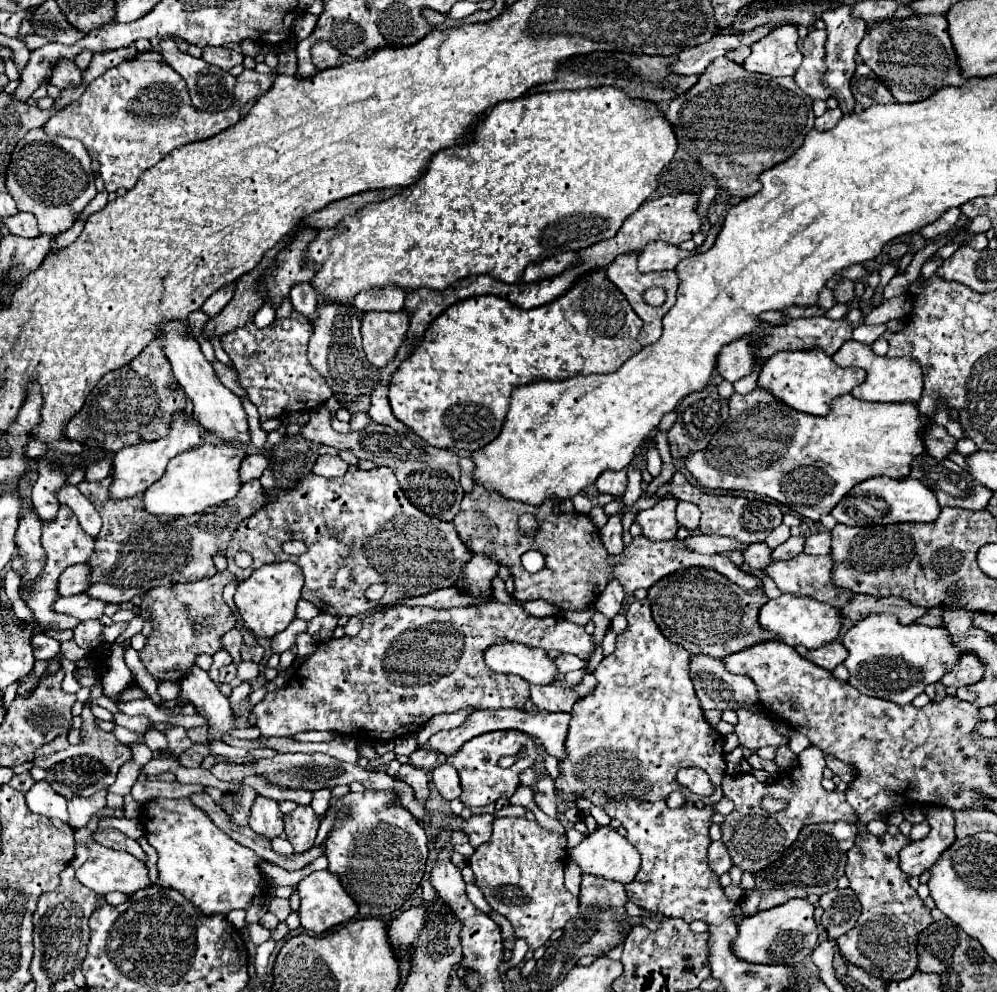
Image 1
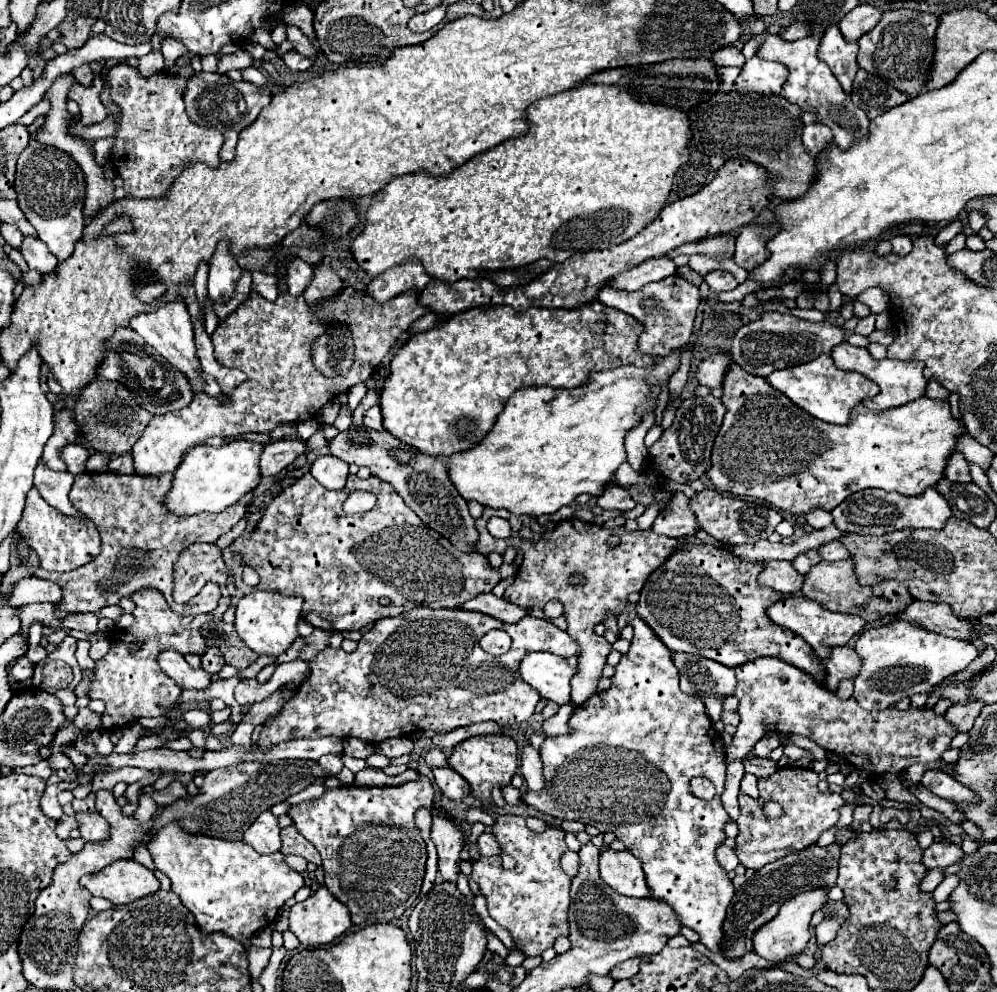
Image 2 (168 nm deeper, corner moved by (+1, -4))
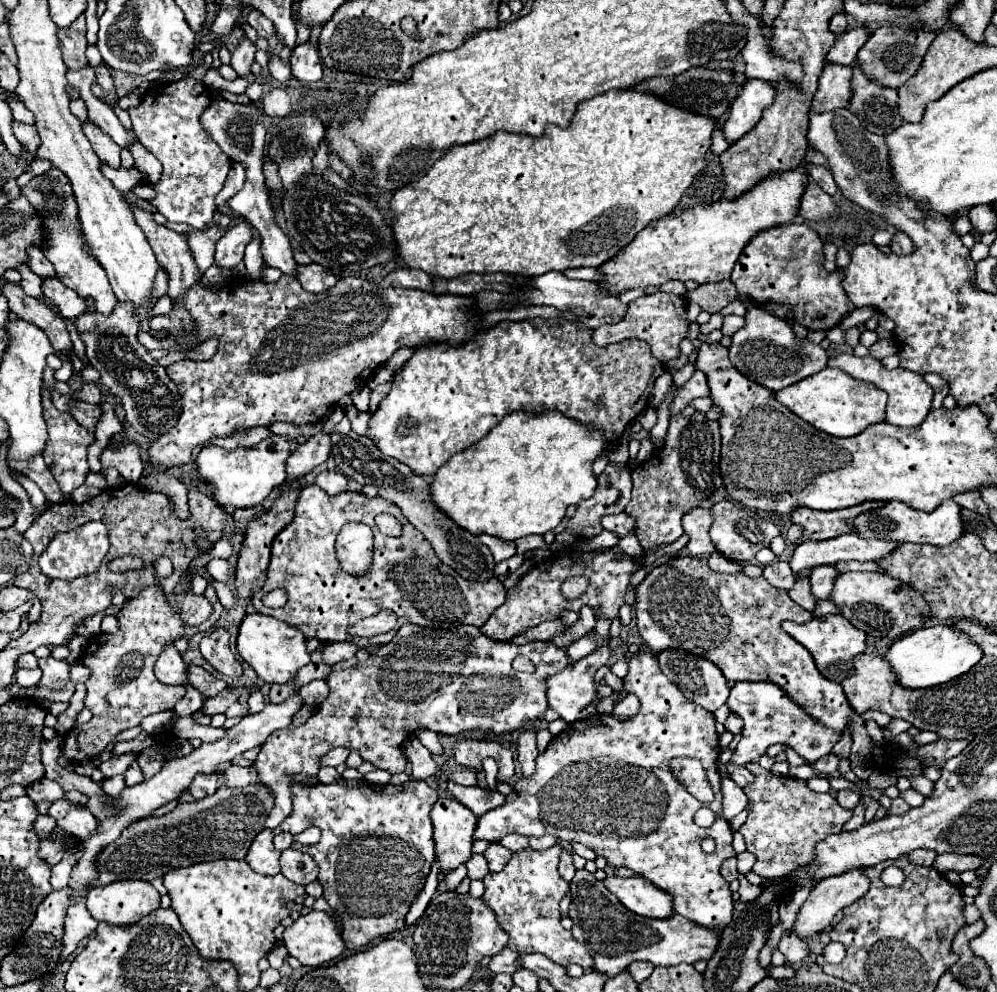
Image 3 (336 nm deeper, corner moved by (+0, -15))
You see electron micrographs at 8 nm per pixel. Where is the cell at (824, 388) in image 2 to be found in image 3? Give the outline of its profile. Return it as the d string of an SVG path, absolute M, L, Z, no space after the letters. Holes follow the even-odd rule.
M825 367L817 375L811 375L795 385L777 391L775 397L797 417L833 437L853 437L863 429L867 429L869 425L885 421L885 405L887 405L885 391L877 389L873 383L857 381L841 369Z

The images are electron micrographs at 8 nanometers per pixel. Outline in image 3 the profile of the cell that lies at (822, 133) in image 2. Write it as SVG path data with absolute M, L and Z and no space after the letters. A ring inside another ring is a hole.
M811 165L809 167L809 177L827 193L827 195L835 195L837 193L837 185L833 181L833 175L827 167L821 165Z

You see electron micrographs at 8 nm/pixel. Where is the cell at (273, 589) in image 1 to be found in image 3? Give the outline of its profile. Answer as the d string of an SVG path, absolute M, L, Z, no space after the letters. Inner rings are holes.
M251 613L243 619L237 637L237 651L265 683L287 683L297 675L301 667L309 663L305 637L301 635L301 631L261 613Z

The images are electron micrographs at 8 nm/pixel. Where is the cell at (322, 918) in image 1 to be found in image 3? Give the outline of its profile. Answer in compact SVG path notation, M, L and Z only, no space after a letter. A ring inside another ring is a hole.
M311 911L293 921L283 933L283 943L289 957L301 961L301 965L321 967L337 959L345 945L341 933L337 935L337 925L325 911Z

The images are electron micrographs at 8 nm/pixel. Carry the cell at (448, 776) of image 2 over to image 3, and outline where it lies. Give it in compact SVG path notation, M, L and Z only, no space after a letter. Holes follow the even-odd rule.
M449 781L447 787L449 787L451 797L455 797L465 807L469 807L477 817L499 807L505 801L505 795L501 795L497 791L483 789L483 787L463 787L463 785L457 785L453 781Z

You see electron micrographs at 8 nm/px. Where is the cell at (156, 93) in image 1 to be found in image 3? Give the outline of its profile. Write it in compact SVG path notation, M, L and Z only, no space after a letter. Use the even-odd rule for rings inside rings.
M185 77L177 83L151 89L137 109L129 109L135 135L163 165L163 177L155 185L157 197L151 205L155 205L167 221L187 223L195 229L205 229L207 221L213 219L213 199L223 189L231 167L231 159L201 127L201 111L205 111L209 103L209 89L193 77Z

